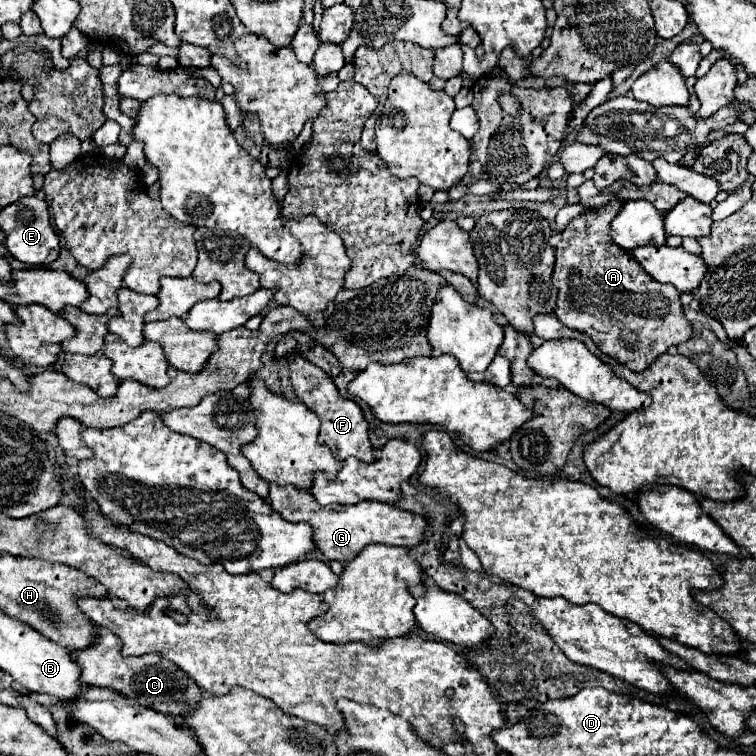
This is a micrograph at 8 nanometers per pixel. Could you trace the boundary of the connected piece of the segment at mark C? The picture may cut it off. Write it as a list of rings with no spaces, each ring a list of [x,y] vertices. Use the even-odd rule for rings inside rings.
[[[97,628],[97,644],[91,648],[73,652],[75,660],[81,664],[81,682],[85,686],[99,686],[99,688],[111,688],[127,698],[139,700],[141,706],[151,708],[161,714],[181,716],[189,704],[197,704],[201,696],[207,696],[181,668],[177,668],[171,660],[165,660],[161,654],[145,654],[139,658],[125,658],[121,656],[121,640],[109,632],[107,628]]]

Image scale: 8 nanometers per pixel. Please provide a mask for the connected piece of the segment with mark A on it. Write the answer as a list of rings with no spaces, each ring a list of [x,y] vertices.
[[[611,200],[609,204],[605,204],[605,208],[589,208],[581,216],[573,218],[563,230],[561,242],[555,248],[557,262],[553,284],[559,288],[555,316],[561,324],[587,334],[601,348],[601,352],[613,356],[629,370],[643,372],[671,346],[687,342],[693,328],[683,314],[683,306],[679,300],[681,294],[677,292],[677,288],[649,278],[649,274],[645,274],[641,264],[637,264],[637,260],[633,260],[629,252],[613,244],[609,236],[609,224],[613,222],[613,216],[617,216],[617,210],[621,210],[621,204],[625,204],[625,200]]]

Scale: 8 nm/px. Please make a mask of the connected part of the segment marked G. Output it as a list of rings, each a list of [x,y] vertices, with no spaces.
[[[269,484],[269,504],[285,520],[309,524],[313,528],[313,540],[317,548],[325,554],[327,560],[337,560],[337,562],[353,560],[367,544],[389,544],[403,548],[419,546],[425,540],[425,530],[429,526],[425,516],[383,502],[363,500],[359,504],[337,506],[337,510],[333,510],[329,506],[317,504],[311,492],[297,490],[293,486]]]

